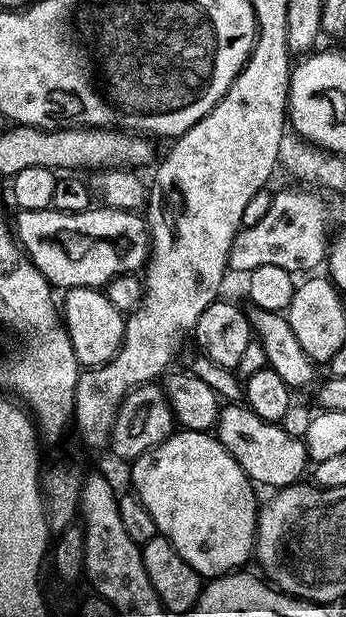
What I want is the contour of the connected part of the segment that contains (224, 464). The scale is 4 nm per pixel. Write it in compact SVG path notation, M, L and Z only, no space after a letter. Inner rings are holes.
M178 429L171 433L157 447L143 452L129 464L130 479L134 482L133 494L152 513L158 526L158 535L168 540L192 565L200 577L217 577L237 572L254 554L254 531L258 528L260 499L254 496L255 484L236 465L234 458L213 434Z

